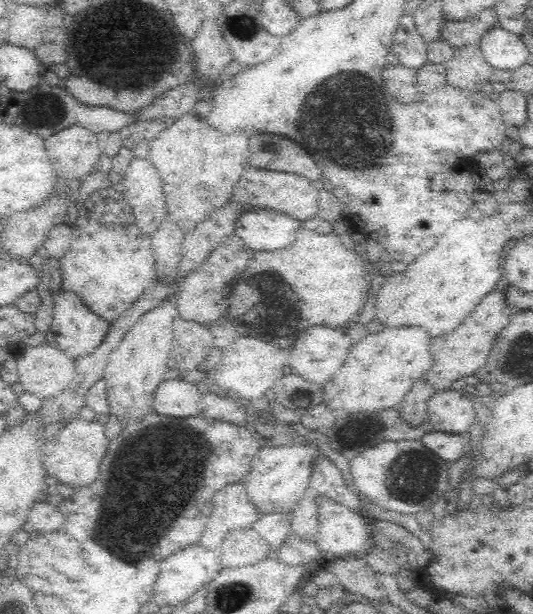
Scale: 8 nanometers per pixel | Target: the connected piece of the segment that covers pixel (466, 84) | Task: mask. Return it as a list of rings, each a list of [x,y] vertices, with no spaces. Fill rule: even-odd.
[[[479,43],[461,47],[442,69],[445,83],[464,90],[475,90],[493,77],[493,66],[485,60]]]

